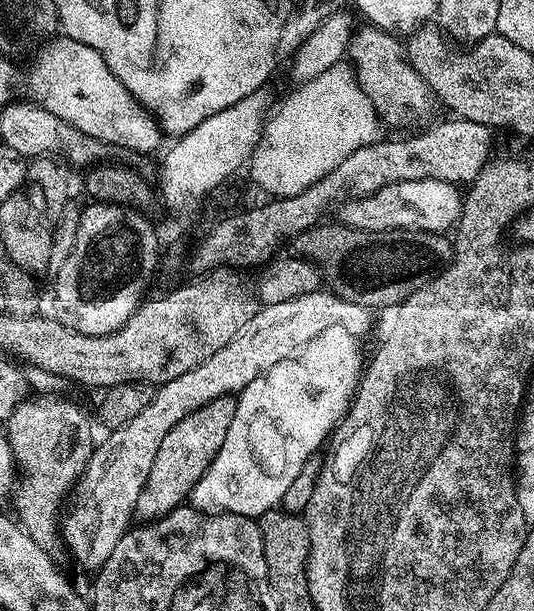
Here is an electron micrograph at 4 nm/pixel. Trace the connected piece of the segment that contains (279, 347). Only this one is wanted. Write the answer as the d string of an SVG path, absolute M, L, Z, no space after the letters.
M319 289L312 293L304 293L300 297L292 297L288 301L259 306L256 317L252 317L252 321L248 321L248 325L244 325L244 329L240 329L240 333L236 333L236 337L232 337L232 341L228 341L228 345L224 345L224 349L212 353L212 357L208 357L208 361L200 361L200 365L196 365L196 369L188 369L188 373L161 384L155 390L152 401L148 401L148 405L144 405L144 409L140 409L140 413L136 413L136 417L132 417L132 421L128 421L123 427L113 428L107 434L110 436L103 443L101 440L95 446L90 460L86 463L86 468L82 470L82 475L68 495L70 508L67 509L66 516L64 516L64 511L60 519L62 539L66 542L71 557L84 570L90 571L89 573L97 572L98 568L104 565L104 561L108 561L108 557L112 557L112 549L116 549L116 545L120 545L120 537L124 537L124 533L130 530L132 520L138 510L140 493L148 481L148 473L152 473L156 452L160 450L160 445L167 433L178 422L184 421L184 417L188 417L188 413L208 405L208 401L212 401L216 397L234 395L244 390L249 383L256 381L256 377L265 375L268 369L280 365L280 361L289 359L299 349L308 346L320 333L324 333L324 329L332 329L332 325L340 325L340 329L348 329L348 333L352 333L356 337L363 337L362 335L369 333L371 308L356 305L341 294L333 295L332 292L326 290L330 289Z

